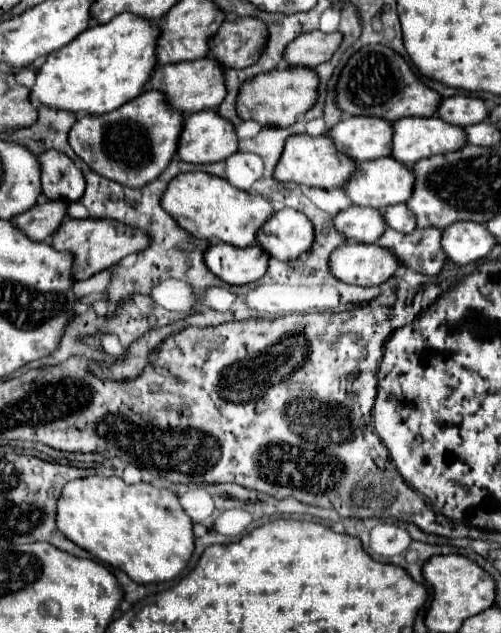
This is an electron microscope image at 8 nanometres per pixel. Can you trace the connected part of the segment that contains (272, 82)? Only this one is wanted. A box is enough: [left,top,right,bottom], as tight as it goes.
[237,68,319,126]

